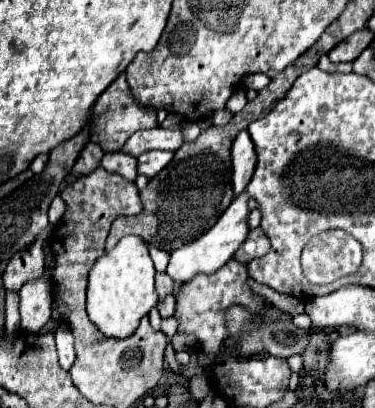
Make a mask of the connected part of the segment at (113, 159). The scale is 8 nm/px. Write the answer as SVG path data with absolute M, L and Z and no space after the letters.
M110 152L110 154L104 154L104 158L102 158L102 166L108 172L116 172L116 174L124 176L126 180L136 180L136 176L138 176L136 164L138 164L136 158L122 154L122 152Z

